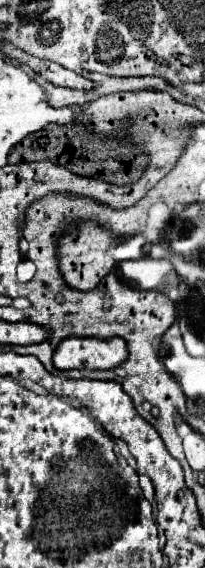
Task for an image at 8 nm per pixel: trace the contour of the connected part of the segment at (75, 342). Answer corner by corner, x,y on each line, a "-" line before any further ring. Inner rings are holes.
64,338
54,350
54,368
88,368
88,370
112,370
120,366
128,356
126,342
122,338

